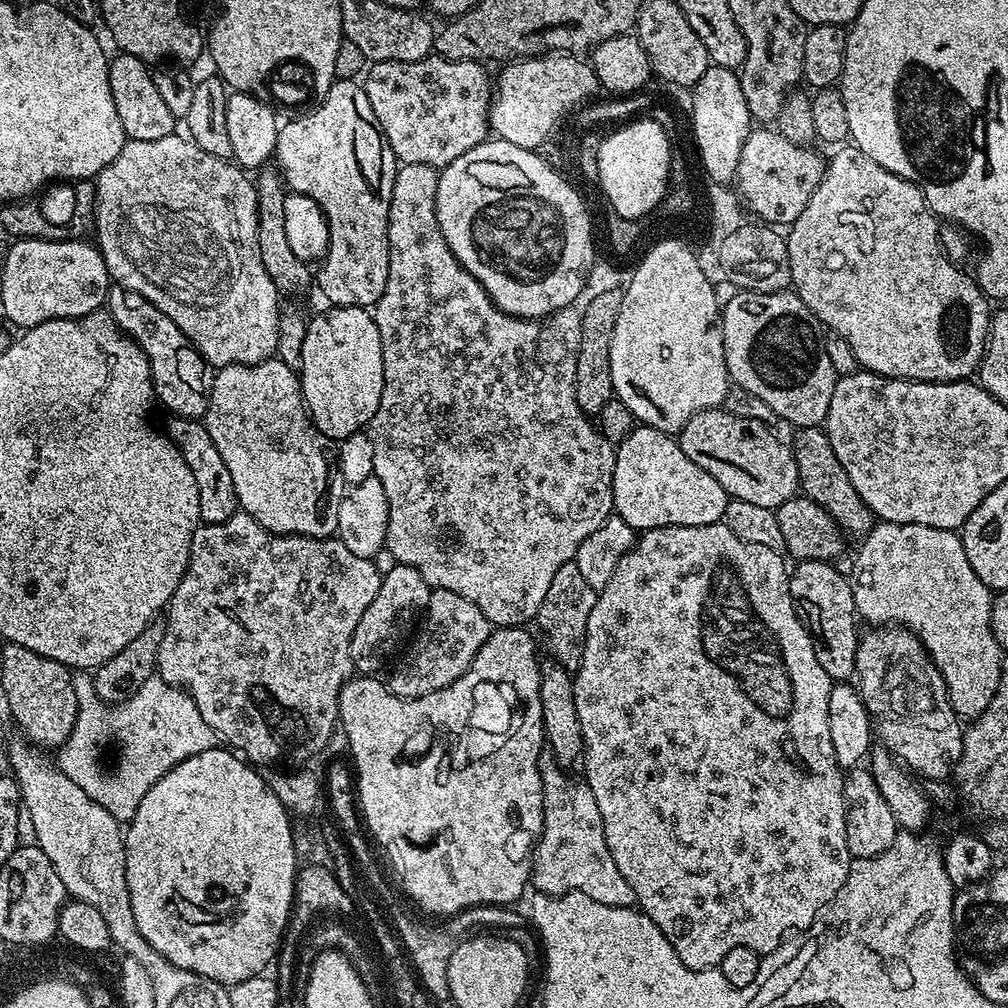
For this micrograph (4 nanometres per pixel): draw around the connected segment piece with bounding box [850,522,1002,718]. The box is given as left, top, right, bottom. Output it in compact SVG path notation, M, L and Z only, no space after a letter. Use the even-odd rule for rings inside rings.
M880 522L869 530L861 544L864 545L857 550L856 561L850 571L857 613L868 620L901 620L914 631L920 632L920 640L925 648L923 651L944 677L953 712L960 718L980 716L1000 685L1002 650L990 626L993 593L982 582L982 578L974 574L974 566L970 566L970 558L966 558L963 539L955 531L946 528Z

